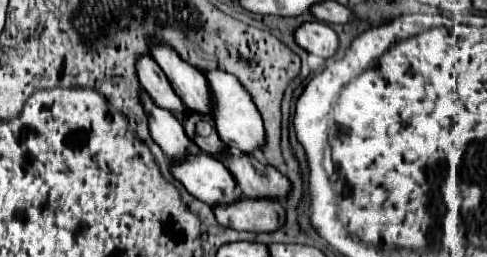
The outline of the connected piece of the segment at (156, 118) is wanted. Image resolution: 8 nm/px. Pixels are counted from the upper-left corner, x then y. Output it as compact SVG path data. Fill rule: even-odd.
M144 88L138 90L138 98L140 98L140 104L144 104L144 112L148 112L150 136L164 150L168 160L180 158L188 152L198 152L194 142L188 140L188 136L184 134L180 120L176 116L172 116L172 112L164 110L164 108L156 108L156 104L152 104L152 100L150 100L152 96L148 96L148 92L144 92Z

